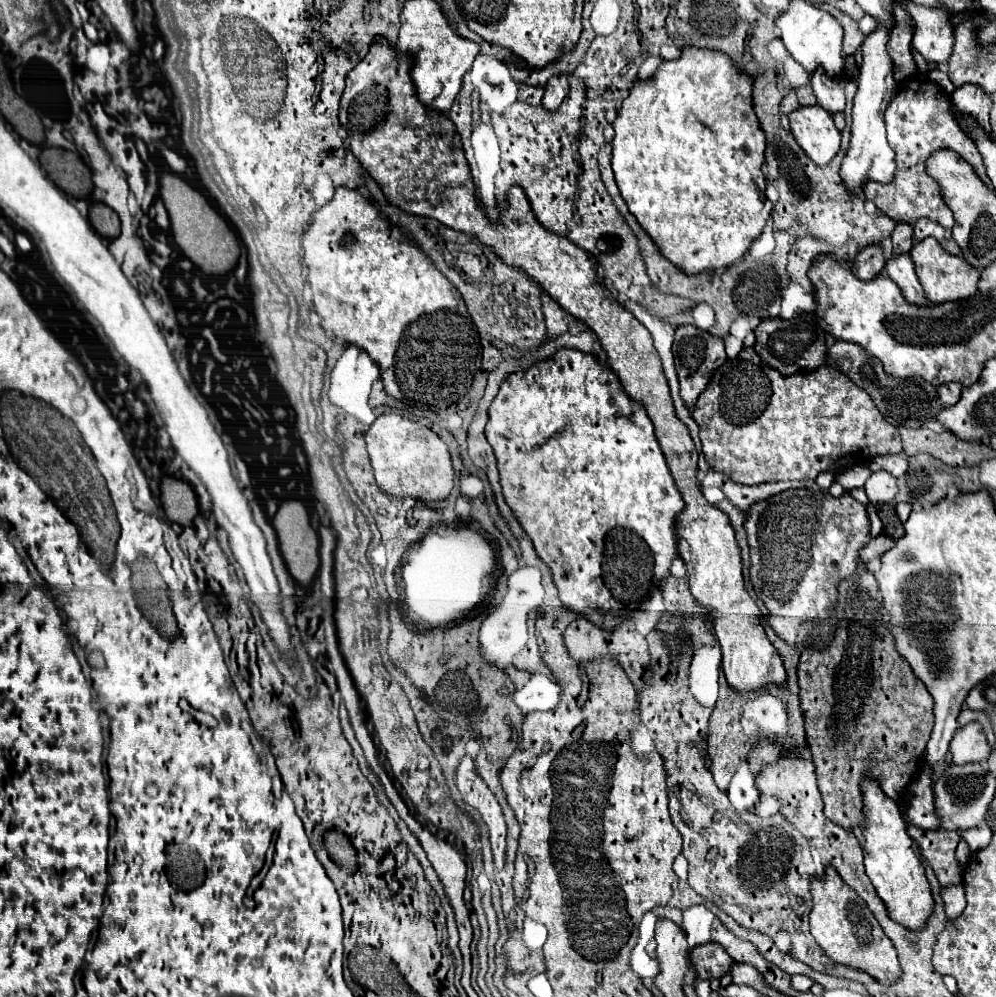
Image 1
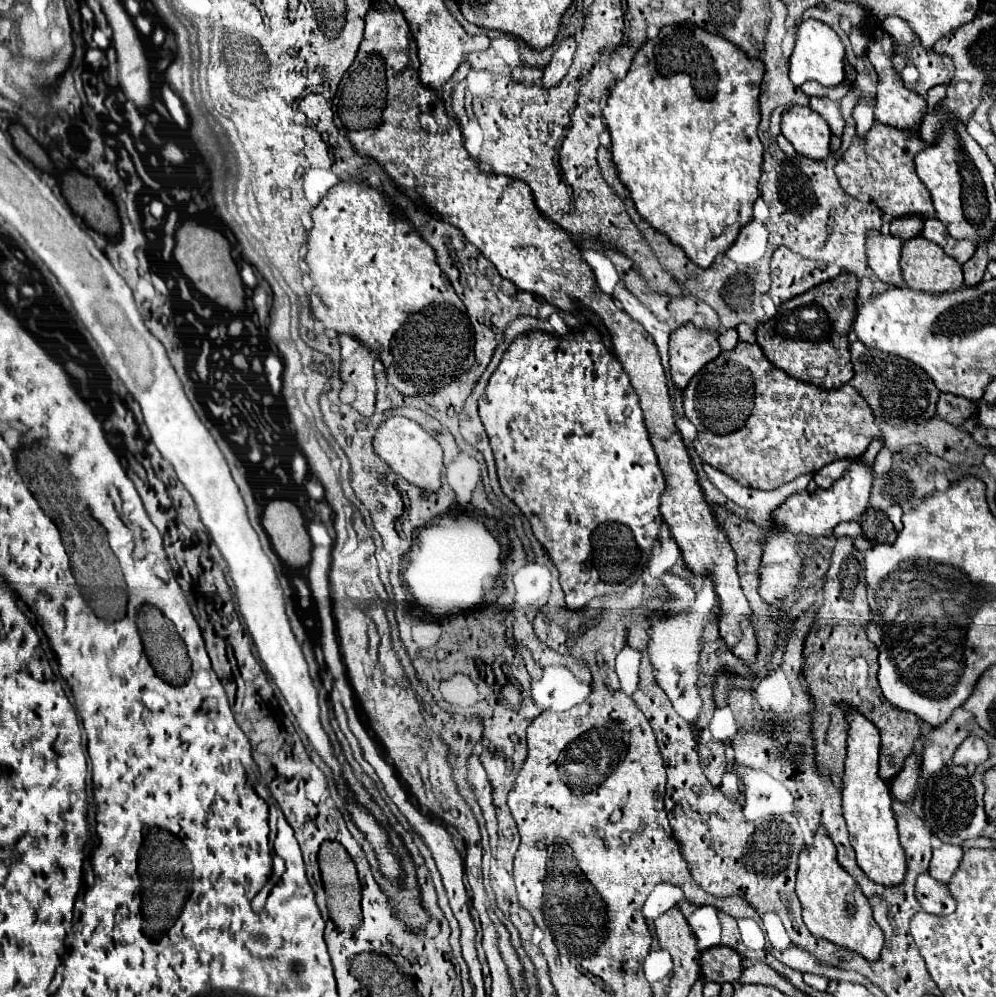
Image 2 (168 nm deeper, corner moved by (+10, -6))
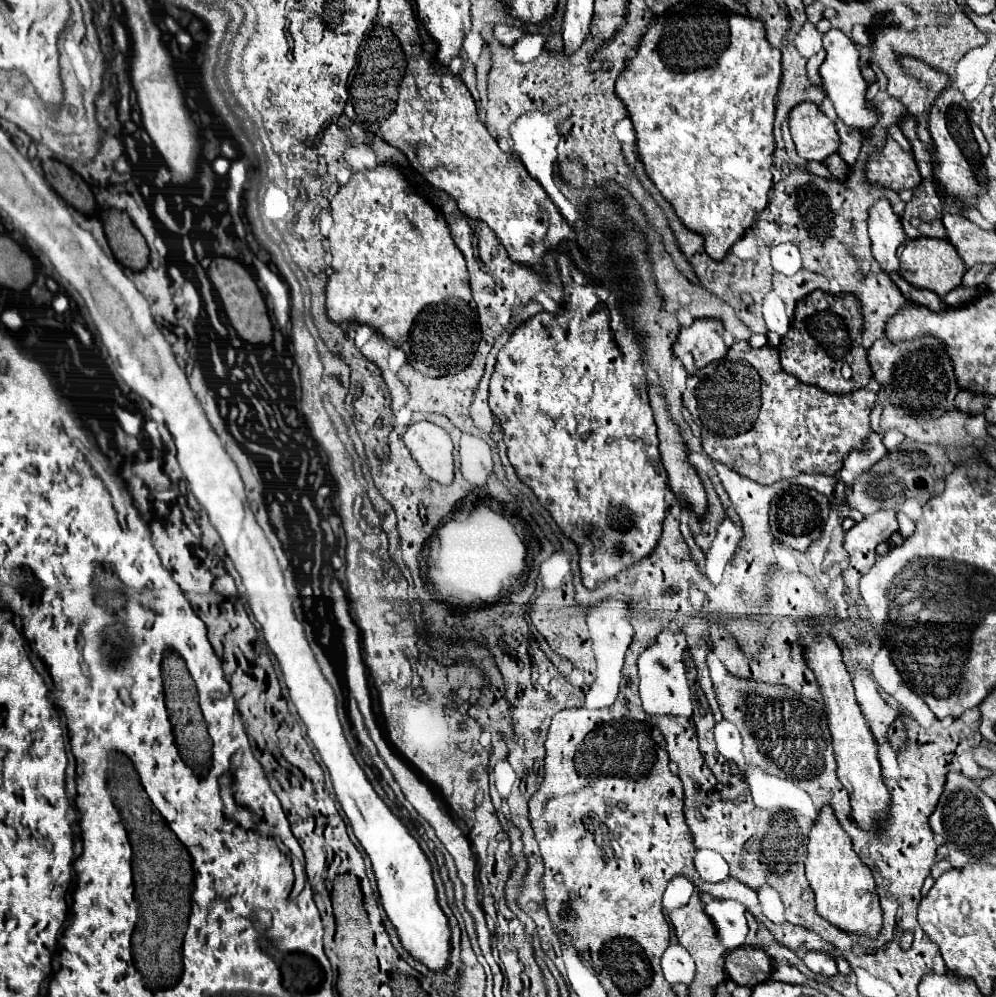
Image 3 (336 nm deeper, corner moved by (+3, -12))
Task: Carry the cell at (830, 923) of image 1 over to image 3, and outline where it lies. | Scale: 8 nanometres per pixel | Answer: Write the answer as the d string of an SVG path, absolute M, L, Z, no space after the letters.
M822 809L810 829L806 879L814 891L816 913L836 929L856 937L878 937L882 929L882 909L870 869L852 851L850 837L838 825L832 809Z

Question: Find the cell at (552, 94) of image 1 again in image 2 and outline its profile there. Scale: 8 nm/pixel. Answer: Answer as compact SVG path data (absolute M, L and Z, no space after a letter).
M565 37L561 39L557 51L553 53L549 65L543 71L543 87L555 87L559 83L559 79L563 79L567 75L567 69L573 61L573 53L577 49L577 41L575 37Z

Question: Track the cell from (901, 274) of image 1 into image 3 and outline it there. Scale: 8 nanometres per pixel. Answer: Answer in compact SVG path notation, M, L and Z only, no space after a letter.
M882 199L870 209L868 235L872 241L872 257L878 261L882 271L898 271L900 261L896 251L900 245L906 243L906 235L902 233L900 217L892 211L888 201Z

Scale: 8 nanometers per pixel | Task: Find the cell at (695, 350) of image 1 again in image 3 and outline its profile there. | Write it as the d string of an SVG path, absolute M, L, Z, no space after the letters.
M698 319L690 327L680 329L672 351L682 361L688 375L698 373L698 369L706 367L710 361L718 361L726 355L728 349L722 333L722 323L714 319Z

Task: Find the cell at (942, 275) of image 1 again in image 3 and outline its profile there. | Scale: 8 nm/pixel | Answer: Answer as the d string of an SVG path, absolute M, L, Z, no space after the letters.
M928 237L910 239L906 241L906 245L902 245L902 249L898 249L898 259L900 259L900 275L918 289L928 289L934 291L938 297L944 297L948 291L962 285L962 275L966 271L964 261L958 257L956 249L944 239L928 239Z

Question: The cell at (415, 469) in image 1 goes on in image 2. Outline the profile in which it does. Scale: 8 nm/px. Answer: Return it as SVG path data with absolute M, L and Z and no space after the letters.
M391 417L383 421L375 435L375 451L399 477L405 477L409 483L419 485L427 491L437 491L441 487L441 445L417 421L411 421L407 417Z

